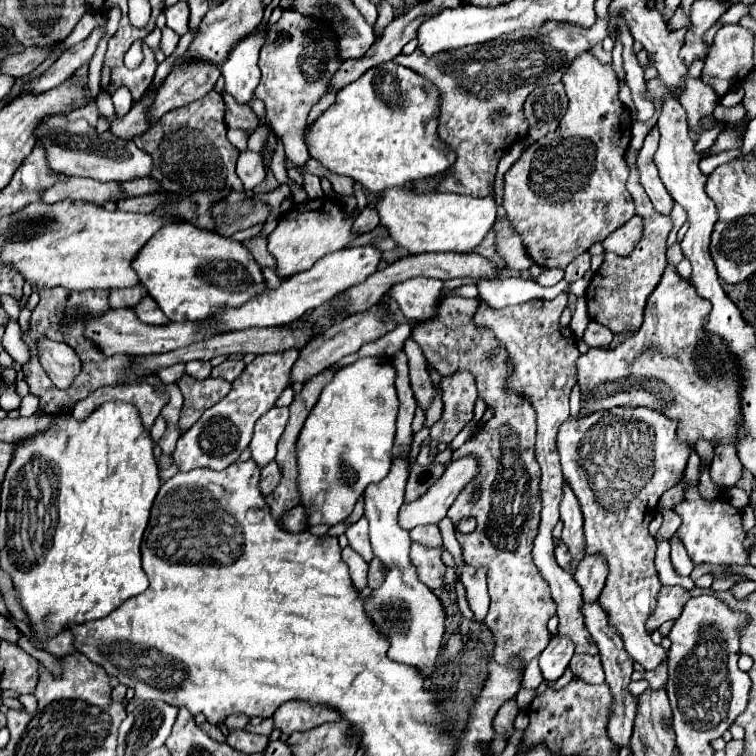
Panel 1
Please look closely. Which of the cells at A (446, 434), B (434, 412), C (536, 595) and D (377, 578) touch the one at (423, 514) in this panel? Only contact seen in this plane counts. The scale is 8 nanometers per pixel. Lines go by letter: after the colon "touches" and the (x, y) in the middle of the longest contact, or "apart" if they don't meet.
A: apart
B: apart
C: touches (473, 454)
D: apart

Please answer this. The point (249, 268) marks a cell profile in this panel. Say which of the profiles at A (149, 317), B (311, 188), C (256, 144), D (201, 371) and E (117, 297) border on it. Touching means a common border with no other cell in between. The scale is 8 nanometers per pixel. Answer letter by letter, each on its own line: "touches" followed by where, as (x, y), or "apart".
A: touches (159, 306)
B: apart
C: apart
D: apart
E: touches (145, 287)

